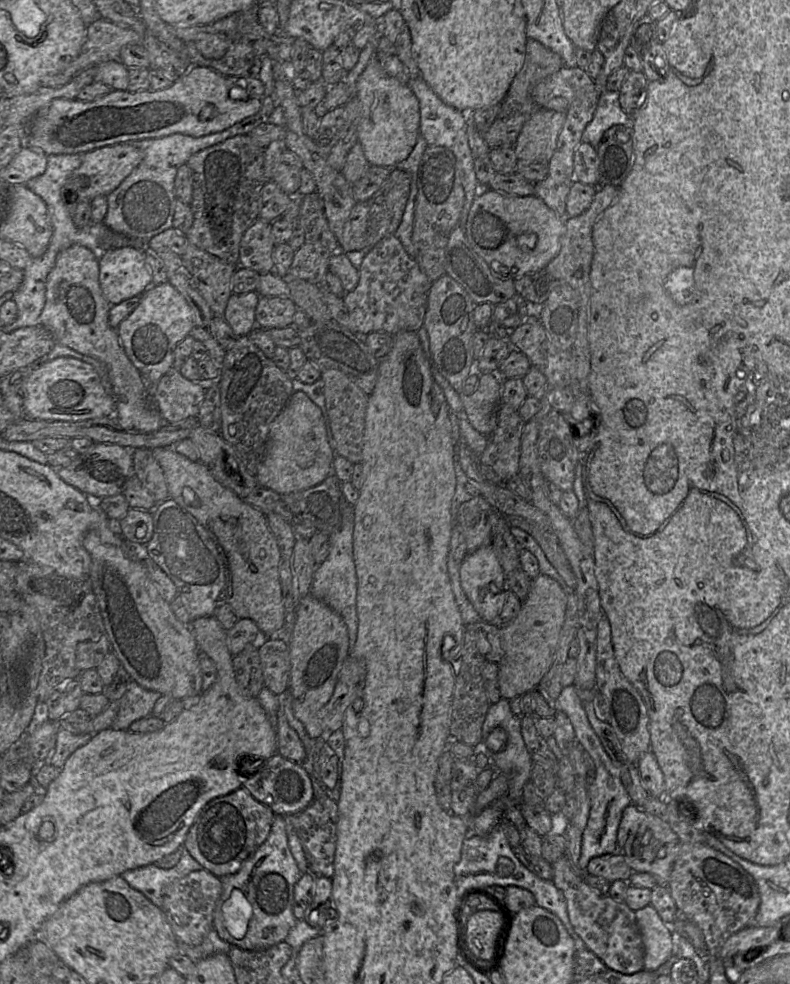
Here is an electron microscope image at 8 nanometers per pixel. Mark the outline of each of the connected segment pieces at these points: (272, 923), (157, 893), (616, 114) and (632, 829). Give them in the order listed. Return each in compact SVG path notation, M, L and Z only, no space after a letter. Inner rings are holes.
M274 815L266 840L234 874L220 877L222 892L213 914L219 937L242 950L265 950L283 942L298 921L293 914L294 887L301 878L285 829L285 820Z
M181 847L181 858L170 869L162 869L155 864L146 865L123 872L120 876L133 889L141 892L154 905L161 908L163 889L173 881L183 878L203 867L191 856L185 847Z
M603 90L599 96L593 119L586 126L582 141L597 148L604 133L613 125L632 127L632 118L621 107L618 91Z
M634 803L630 804L622 814L618 845L633 872L650 873L658 880L658 885L668 885L681 842L666 820L649 814Z

